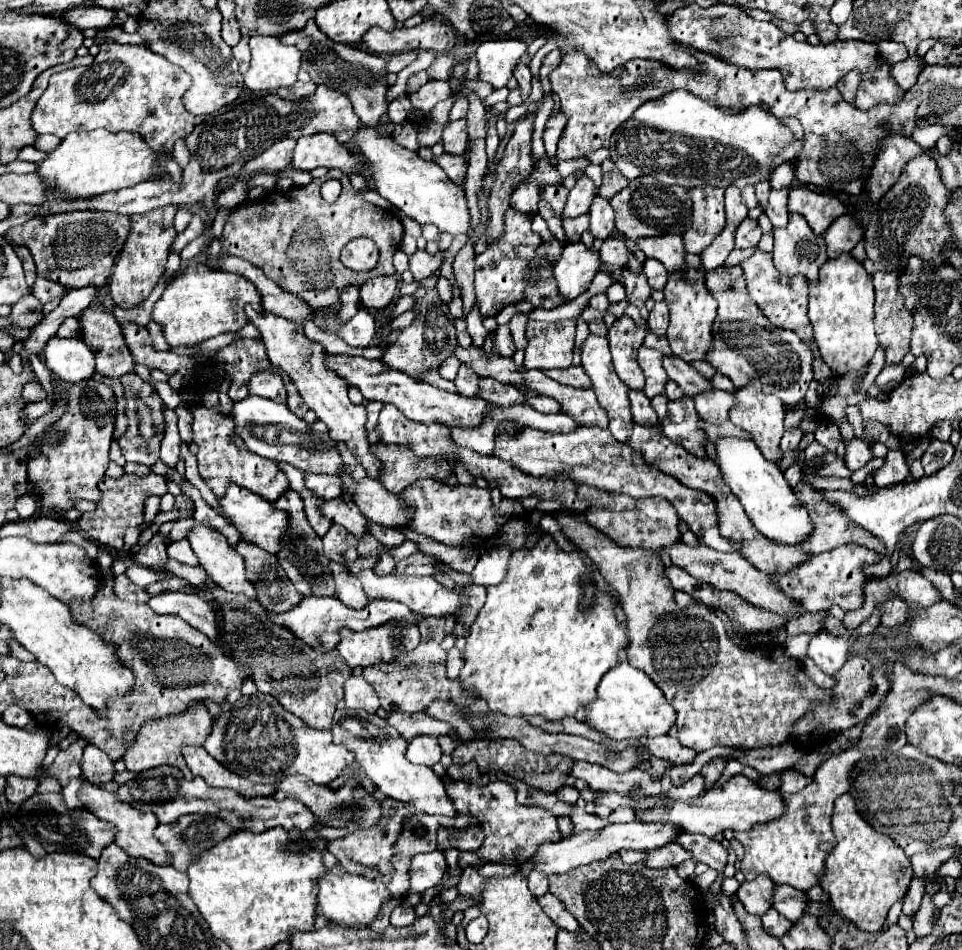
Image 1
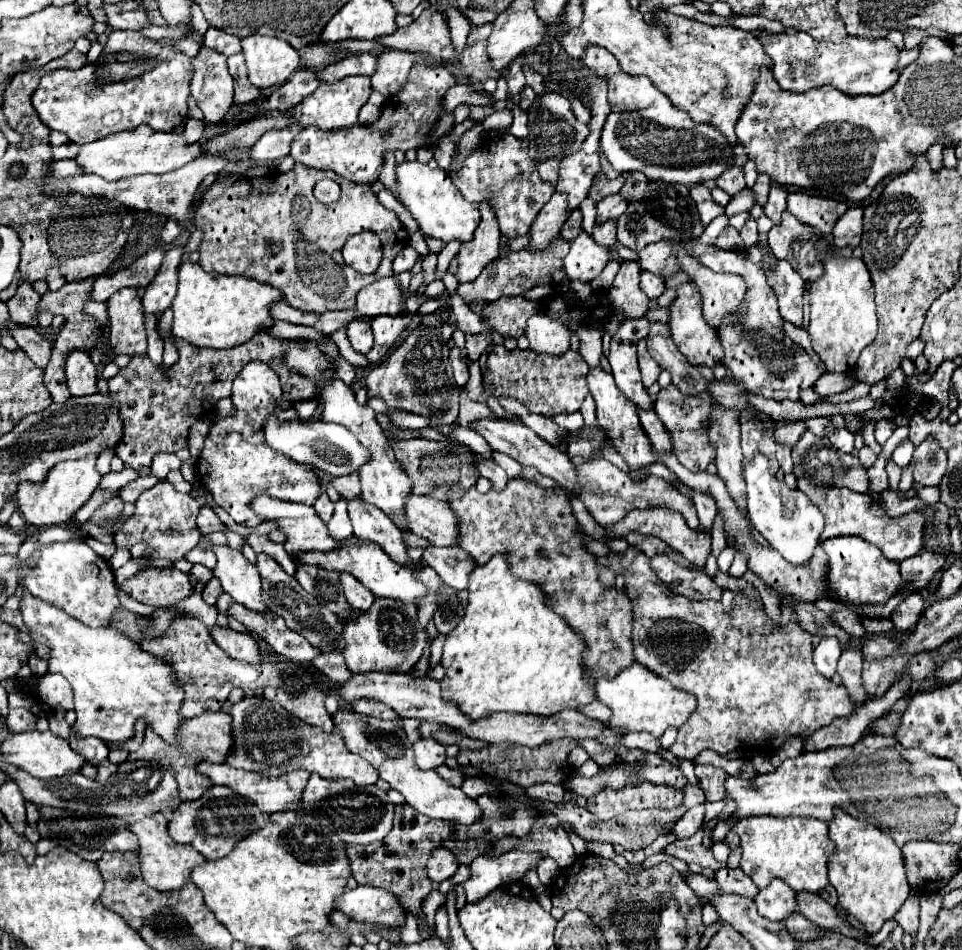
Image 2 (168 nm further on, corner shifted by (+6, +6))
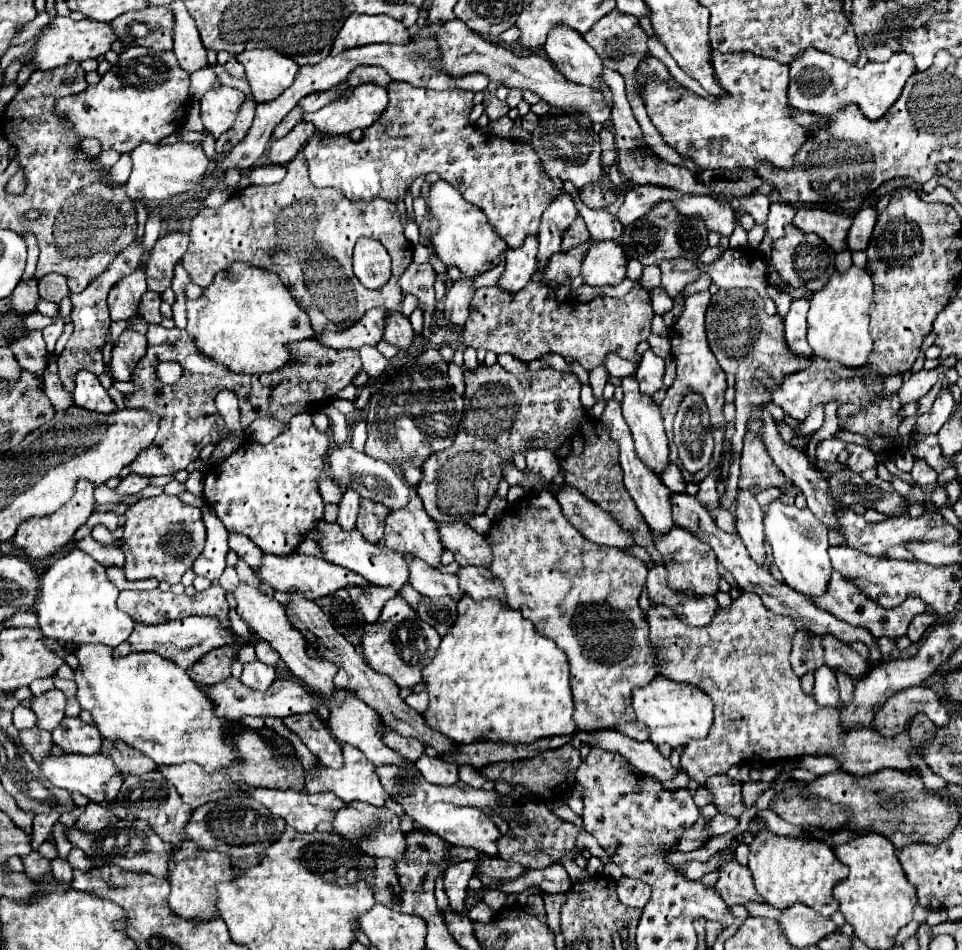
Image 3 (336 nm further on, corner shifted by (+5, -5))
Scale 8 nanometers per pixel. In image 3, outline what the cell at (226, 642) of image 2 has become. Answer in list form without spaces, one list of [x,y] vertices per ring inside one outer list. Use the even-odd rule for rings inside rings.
[[[252,661],[252,663],[246,663],[244,669],[242,669],[242,677],[240,681],[246,685],[246,687],[252,687],[252,689],[268,689],[276,679],[276,671],[272,665],[266,665],[266,663],[260,663],[260,661]]]

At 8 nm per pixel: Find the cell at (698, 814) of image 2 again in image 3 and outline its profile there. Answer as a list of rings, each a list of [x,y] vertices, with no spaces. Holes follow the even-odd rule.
[[[718,813],[718,815],[714,815],[712,819],[706,821],[704,831],[706,831],[710,837],[716,837],[716,835],[722,835],[722,833],[726,833],[726,831],[732,831],[736,825],[738,825],[738,819],[730,817],[730,815],[720,815],[720,813]]]

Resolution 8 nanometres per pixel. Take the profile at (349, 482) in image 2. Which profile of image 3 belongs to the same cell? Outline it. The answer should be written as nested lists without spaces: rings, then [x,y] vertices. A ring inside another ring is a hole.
[[[362,499],[356,529],[364,535],[364,539],[378,543],[382,539],[382,533],[384,533],[386,515],[388,515],[388,507],[384,507],[382,503],[378,505],[372,499]]]

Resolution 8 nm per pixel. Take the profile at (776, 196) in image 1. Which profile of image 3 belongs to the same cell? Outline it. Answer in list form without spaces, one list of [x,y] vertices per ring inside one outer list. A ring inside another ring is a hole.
[[[772,203],[770,205],[770,215],[768,215],[768,223],[766,223],[766,229],[768,229],[768,235],[776,241],[784,235],[784,227],[788,223],[792,223],[792,217],[794,217],[796,209],[788,203]]]

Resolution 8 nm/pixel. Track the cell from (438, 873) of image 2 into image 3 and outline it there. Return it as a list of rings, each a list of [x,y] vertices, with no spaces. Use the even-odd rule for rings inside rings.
[[[462,861],[456,865],[450,865],[444,871],[444,891],[450,899],[450,905],[456,913],[464,911],[464,899],[466,899],[466,891],[468,891],[468,881],[474,873],[476,863],[474,861]]]

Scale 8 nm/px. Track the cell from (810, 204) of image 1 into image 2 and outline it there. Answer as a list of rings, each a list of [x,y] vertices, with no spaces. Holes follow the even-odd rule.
[[[803,192],[789,194],[787,210],[801,222],[817,228],[823,234],[831,234],[835,222],[845,214],[847,204],[834,198],[807,196]]]

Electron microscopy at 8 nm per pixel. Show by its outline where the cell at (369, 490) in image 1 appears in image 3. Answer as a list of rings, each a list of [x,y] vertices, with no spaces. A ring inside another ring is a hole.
[[[438,523],[438,533],[444,549],[454,553],[456,563],[488,567],[490,565],[490,545],[486,537],[476,533],[466,523]]]

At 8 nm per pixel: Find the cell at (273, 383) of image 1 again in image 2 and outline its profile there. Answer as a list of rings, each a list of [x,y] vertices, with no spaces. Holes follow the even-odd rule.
[[[257,362],[247,364],[233,382],[233,416],[213,422],[211,432],[205,440],[205,448],[197,462],[199,482],[213,494],[215,502],[237,524],[249,528],[255,528],[263,522],[263,518],[257,518],[257,514],[251,510],[251,502],[261,494],[285,498],[289,502],[303,502],[309,506],[315,504],[315,500],[321,496],[321,482],[315,470],[305,464],[295,464],[291,458],[275,452],[263,438],[263,424],[269,416],[275,416],[283,422],[299,420],[295,408],[289,408],[285,412],[275,410],[275,400],[279,400],[279,396],[279,378],[273,368]]]

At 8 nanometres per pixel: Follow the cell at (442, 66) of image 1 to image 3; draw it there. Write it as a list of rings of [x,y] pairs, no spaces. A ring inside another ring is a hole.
[[[394,81],[388,87],[390,103],[386,111],[382,113],[382,119],[372,123],[364,139],[352,141],[348,135],[315,136],[306,143],[302,149],[308,165],[310,165],[310,181],[316,187],[336,187],[340,189],[348,199],[364,199],[370,201],[374,197],[384,197],[388,201],[396,201],[404,195],[406,187],[418,177],[436,171],[440,179],[448,181],[452,187],[456,187],[464,199],[468,199],[472,205],[480,207],[484,215],[490,219],[490,225],[494,231],[506,241],[510,249],[522,247],[524,239],[528,235],[536,235],[540,227],[540,217],[544,209],[550,205],[550,201],[560,195],[562,181],[560,179],[548,179],[540,167],[538,155],[532,151],[528,143],[522,141],[488,141],[486,135],[478,133],[474,125],[468,121],[468,113],[474,107],[472,91],[464,89],[450,89],[450,91],[430,91],[422,87],[410,87],[410,83]]]

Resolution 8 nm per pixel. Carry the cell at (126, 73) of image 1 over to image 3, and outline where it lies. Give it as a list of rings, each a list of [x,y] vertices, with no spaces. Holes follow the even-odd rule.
[[[128,47],[120,53],[118,63],[112,65],[112,69],[104,73],[96,85],[86,87],[82,95],[70,95],[58,99],[54,105],[54,113],[64,121],[66,131],[76,135],[80,141],[94,137],[100,141],[102,151],[114,149],[118,153],[130,153],[142,141],[160,143],[164,137],[180,129],[190,103],[188,87],[190,87],[190,73],[178,67],[178,61],[174,59],[172,51],[150,51],[148,47]]]

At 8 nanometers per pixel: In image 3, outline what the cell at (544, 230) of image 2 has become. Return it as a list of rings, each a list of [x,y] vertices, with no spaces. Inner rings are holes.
[[[528,235],[522,247],[508,249],[506,253],[506,269],[498,281],[498,287],[510,293],[520,291],[538,271],[538,237]]]

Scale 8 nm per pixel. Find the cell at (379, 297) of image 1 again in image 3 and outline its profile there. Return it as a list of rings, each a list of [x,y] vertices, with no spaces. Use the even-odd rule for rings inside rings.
[[[386,311],[386,327],[384,327],[384,341],[406,349],[414,341],[414,331],[410,321],[400,311]]]

